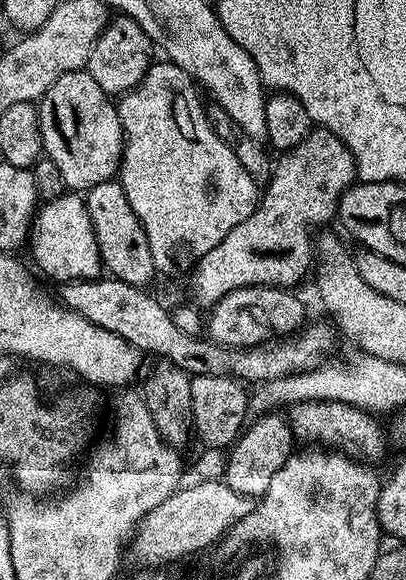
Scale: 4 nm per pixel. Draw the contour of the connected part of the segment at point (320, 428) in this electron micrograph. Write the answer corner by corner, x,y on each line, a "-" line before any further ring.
315,399
307,403
293,404
289,411
290,429
299,444
321,445
326,449
337,449
351,457
357,456
356,453
359,451
370,459
376,458
382,451
382,431
374,424
375,416
366,409
355,407
352,403

